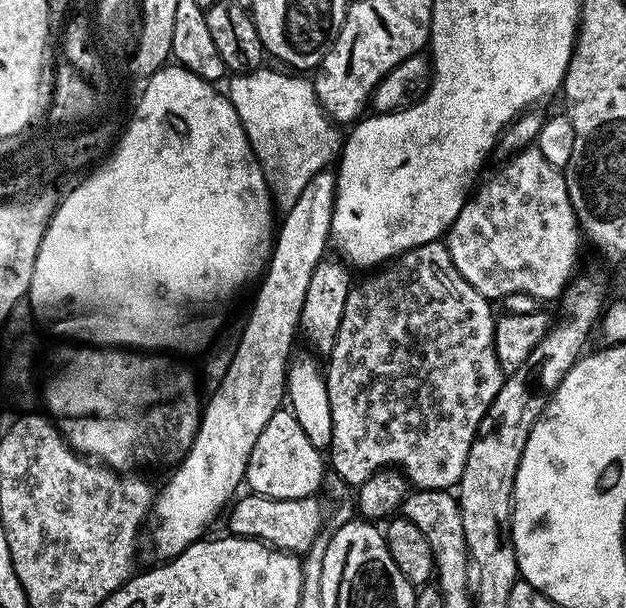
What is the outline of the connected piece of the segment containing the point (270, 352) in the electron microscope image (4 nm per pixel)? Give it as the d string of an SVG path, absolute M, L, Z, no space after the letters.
M326 167L323 171L319 171L319 175L311 178L311 183L307 183L307 187L303 187L299 199L295 199L295 207L284 210L282 217L285 218L282 221L280 218L276 226L273 254L267 259L263 276L260 278L261 286L253 297L249 318L241 329L241 338L236 338L231 367L227 367L227 375L223 375L223 379L216 382L214 389L217 390L204 402L197 434L184 459L170 472L174 473L170 475L169 482L154 496L147 533L149 529L149 537L153 540L153 553L157 559L175 558L188 545L194 545L208 534L205 532L208 531L209 524L238 496L237 488L242 488L247 463L255 447L255 439L263 435L267 419L271 419L271 415L275 415L275 411L282 408L286 400L287 370L291 364L289 352L293 349L293 340L298 340L299 337L303 299L307 299L307 287L311 283L311 275L327 255L325 244L328 246L331 241L331 219L336 190L337 174L332 168Z

